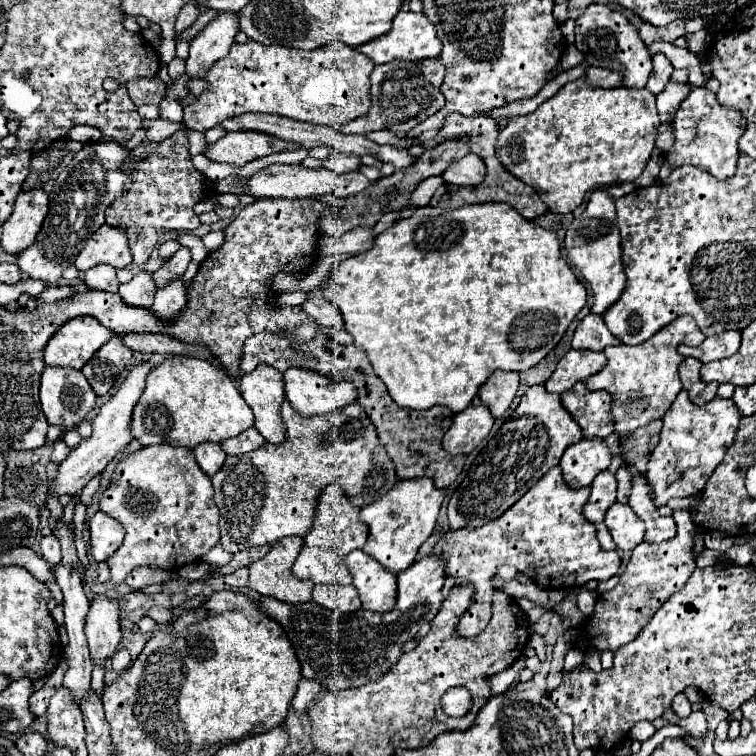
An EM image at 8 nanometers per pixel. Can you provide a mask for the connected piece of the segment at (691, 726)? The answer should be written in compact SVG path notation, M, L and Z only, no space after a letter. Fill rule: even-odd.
M692 712L686 720L680 720L680 726L690 730L690 734L694 738L704 738L708 734L708 724L706 724L704 712Z

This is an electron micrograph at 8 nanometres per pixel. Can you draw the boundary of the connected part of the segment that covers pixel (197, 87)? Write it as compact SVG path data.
M188 78L188 82L186 82L186 88L190 90L190 94L194 94L194 96L200 96L206 88L208 88L208 82L204 80L204 78Z

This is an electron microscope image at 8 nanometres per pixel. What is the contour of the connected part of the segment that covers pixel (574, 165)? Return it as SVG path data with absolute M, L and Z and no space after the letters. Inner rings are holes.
M578 78L562 86L556 96L546 100L532 114L512 118L498 134L496 152L504 168L524 184L532 186L552 212L566 214L574 212L592 188L634 182L644 172L646 162L652 156L658 126L660 118L656 112L656 96L648 88L604 90Z

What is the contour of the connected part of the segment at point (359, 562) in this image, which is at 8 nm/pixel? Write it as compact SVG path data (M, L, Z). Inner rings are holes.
M362 550L346 556L346 566L354 576L362 608L372 612L390 612L396 606L396 574L388 572L380 562Z

